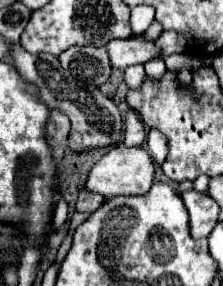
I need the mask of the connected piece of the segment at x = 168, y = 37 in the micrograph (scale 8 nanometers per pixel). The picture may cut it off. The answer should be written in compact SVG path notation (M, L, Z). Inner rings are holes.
M164 31L156 40L155 44L160 48L160 53L155 59L164 59L173 53L184 53L187 41L183 35L175 31Z

